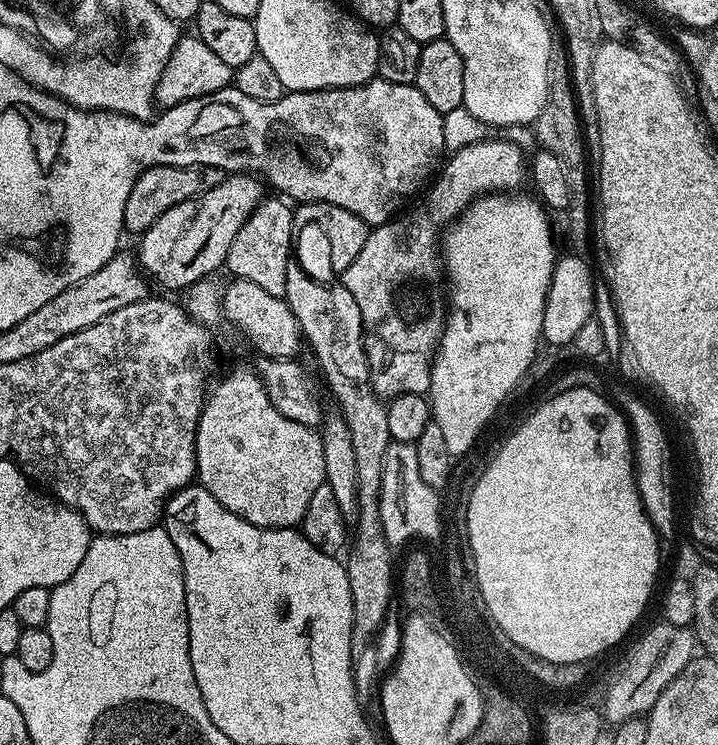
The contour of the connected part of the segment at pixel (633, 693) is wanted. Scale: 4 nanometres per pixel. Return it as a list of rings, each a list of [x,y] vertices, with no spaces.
[[[659,622],[649,632],[644,632],[632,644],[620,673],[612,680],[608,693],[604,696],[603,715],[609,725],[615,726],[635,716],[647,717],[654,702],[682,674],[682,670],[697,655],[698,641],[691,627],[683,628],[667,622]]]

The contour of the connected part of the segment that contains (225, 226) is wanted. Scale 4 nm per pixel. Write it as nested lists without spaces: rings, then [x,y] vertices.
[[[228,174],[222,183],[205,187],[196,199],[170,206],[170,210],[159,216],[139,237],[138,264],[143,275],[153,281],[156,279],[164,288],[177,290],[209,279],[216,274],[212,272],[227,265],[231,242],[265,196],[265,185],[257,177]]]

